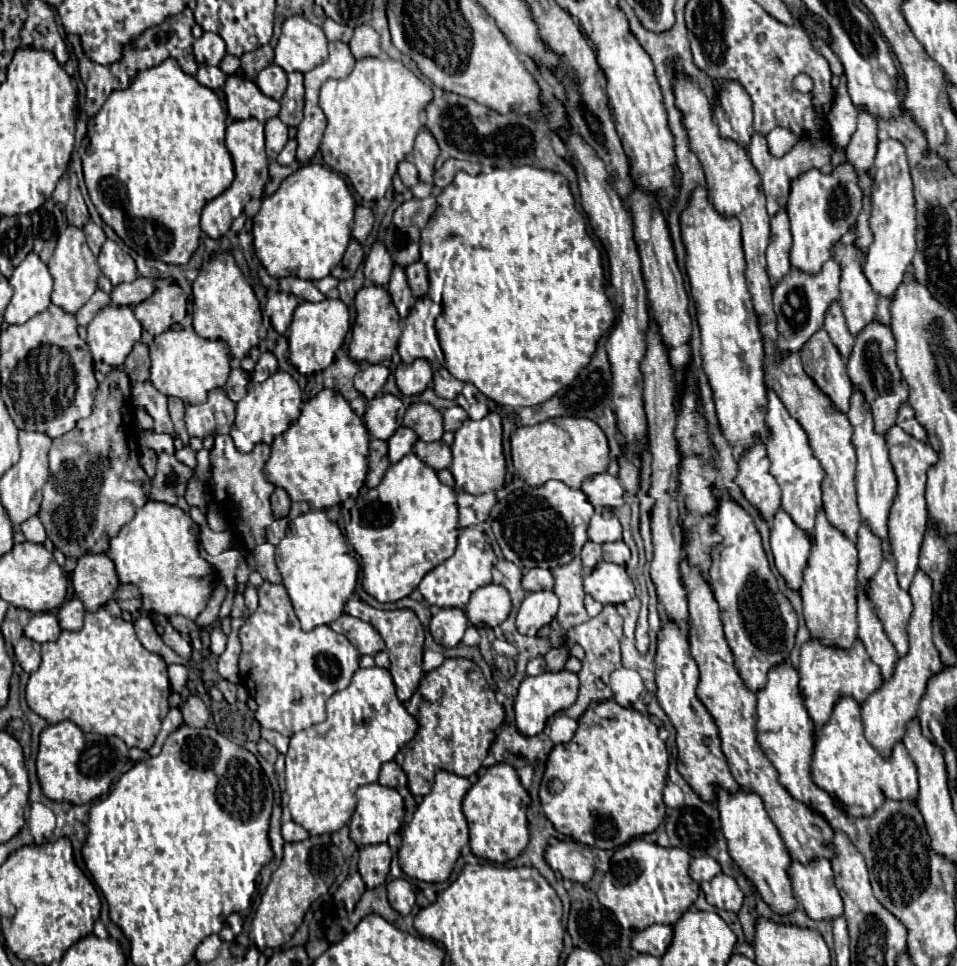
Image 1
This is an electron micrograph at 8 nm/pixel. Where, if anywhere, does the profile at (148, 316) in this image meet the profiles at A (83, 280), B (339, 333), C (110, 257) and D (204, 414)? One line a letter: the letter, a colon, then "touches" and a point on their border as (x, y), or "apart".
A: apart
B: apart
C: apart
D: apart

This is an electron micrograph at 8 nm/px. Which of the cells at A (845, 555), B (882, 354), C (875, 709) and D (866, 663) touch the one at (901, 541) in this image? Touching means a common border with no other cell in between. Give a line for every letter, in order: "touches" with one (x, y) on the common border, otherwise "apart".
A: apart
B: touches (905, 432)
C: touches (913, 579)
D: apart

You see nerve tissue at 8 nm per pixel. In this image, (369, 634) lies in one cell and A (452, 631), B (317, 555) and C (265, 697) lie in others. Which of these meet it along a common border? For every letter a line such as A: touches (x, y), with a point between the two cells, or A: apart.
A: apart
B: touches (336, 618)
C: touches (347, 639)

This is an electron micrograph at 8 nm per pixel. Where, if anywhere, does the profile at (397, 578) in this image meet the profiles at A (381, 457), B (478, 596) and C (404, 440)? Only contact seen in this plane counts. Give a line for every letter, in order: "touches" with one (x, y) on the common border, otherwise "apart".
A: touches (380, 480)
B: apart
C: touches (402, 458)

